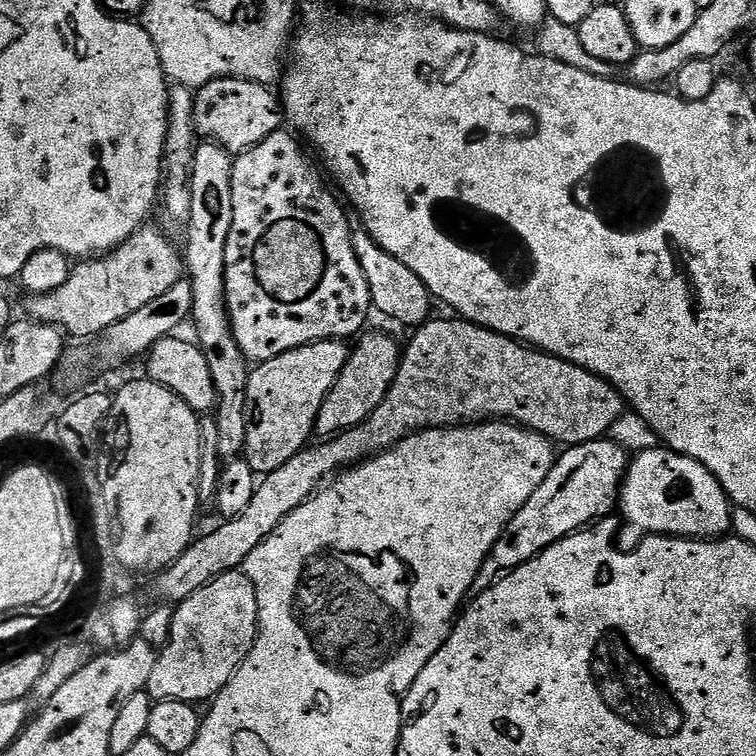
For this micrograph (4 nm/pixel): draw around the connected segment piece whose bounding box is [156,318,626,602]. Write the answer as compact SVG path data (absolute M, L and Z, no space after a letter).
M463 318L436 319L429 319L427 324L420 325L411 333L412 341L403 349L400 369L392 388L382 403L366 418L366 422L362 422L357 428L351 428L349 432L331 437L327 442L306 446L301 452L294 454L294 458L290 458L286 466L267 473L257 483L254 498L250 498L250 506L246 506L244 513L238 514L238 518L233 520L220 522L213 532L206 533L201 540L200 537L193 539L188 549L159 573L160 581L156 588L164 599L161 601L185 600L214 578L243 569L250 553L262 546L262 542L266 542L266 538L270 538L270 534L274 534L274 530L278 530L282 521L294 510L298 510L298 506L316 495L325 481L365 460L371 460L373 456L379 456L381 452L388 452L408 436L415 436L428 428L459 428L479 426L485 422L511 422L529 432L542 434L557 445L571 446L607 437L616 420L626 412L625 402L616 387L585 368L574 366L557 356L549 356L547 352L471 324Z

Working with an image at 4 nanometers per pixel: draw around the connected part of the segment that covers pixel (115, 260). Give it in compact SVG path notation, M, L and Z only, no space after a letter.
M152 227L141 228L106 256L77 263L66 286L50 294L28 296L24 304L27 319L37 324L53 324L69 337L99 337L110 326L130 318L130 314L138 310L149 308L155 300L167 295L185 279L186 264L181 249L175 248L163 231L160 233Z

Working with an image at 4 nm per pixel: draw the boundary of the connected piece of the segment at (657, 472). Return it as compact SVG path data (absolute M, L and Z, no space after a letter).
M663 446L631 457L618 501L618 512L628 523L622 536L631 542L647 535L720 538L732 527L733 511L728 496L706 466Z

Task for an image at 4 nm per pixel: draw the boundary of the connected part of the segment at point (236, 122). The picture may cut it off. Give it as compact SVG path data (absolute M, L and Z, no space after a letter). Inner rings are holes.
M215 80L195 93L196 134L239 154L258 146L282 128L282 104L271 87L249 80ZM281 120L281 124L280 124Z

